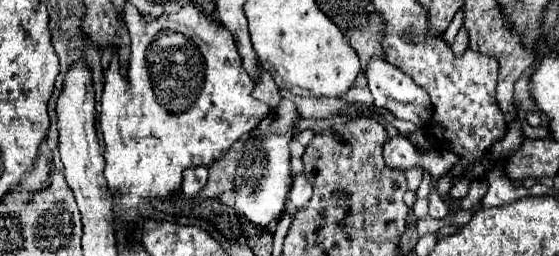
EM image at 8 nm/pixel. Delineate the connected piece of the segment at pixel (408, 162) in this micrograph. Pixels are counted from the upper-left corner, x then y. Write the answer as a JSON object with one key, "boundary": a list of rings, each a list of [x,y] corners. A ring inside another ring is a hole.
{"boundary":[[[400,137],[400,139],[390,139],[384,145],[384,161],[386,167],[390,169],[406,171],[416,165],[422,165],[426,161],[426,155],[420,155],[406,137]]]}

